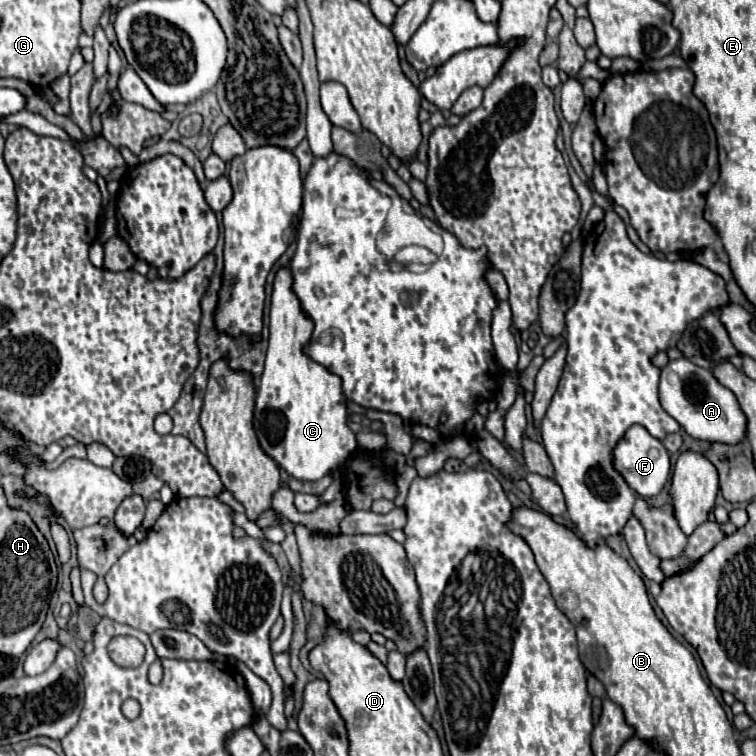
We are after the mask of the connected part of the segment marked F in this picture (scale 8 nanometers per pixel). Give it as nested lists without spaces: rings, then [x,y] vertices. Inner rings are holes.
[[[632,425],[624,433],[624,437],[616,443],[616,447],[612,451],[612,459],[614,459],[614,469],[624,477],[628,487],[634,489],[640,497],[658,495],[662,491],[662,487],[666,485],[666,481],[668,481],[668,475],[670,475],[668,451],[664,449],[664,445],[658,439],[654,439],[640,425]]]

